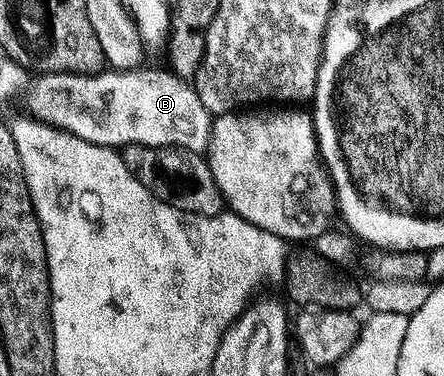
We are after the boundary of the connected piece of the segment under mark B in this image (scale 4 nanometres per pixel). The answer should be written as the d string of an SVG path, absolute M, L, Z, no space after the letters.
M106 69L99 75L41 75L40 78L28 88L24 96L25 107L30 116L36 119L38 123L45 123L48 127L56 127L59 131L66 131L83 141L87 141L96 147L111 147L114 149L124 149L131 145L143 145L144 147L177 147L181 151L193 151L196 153L205 153L209 149L209 139L212 137L214 116L203 107L203 102L197 96L197 91L193 85L186 80L180 79L178 75L173 74L172 70L165 71L145 71L138 69L135 71L114 71Z

